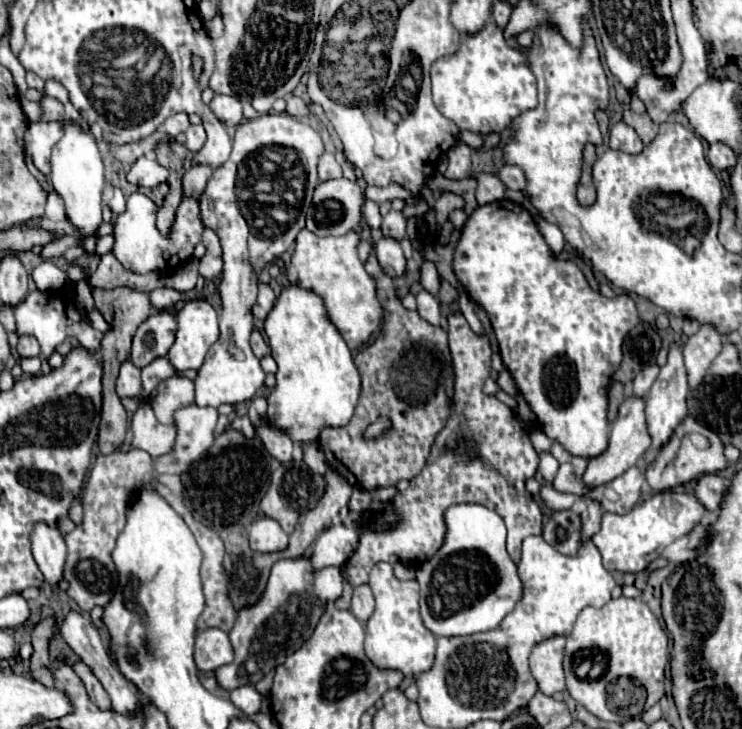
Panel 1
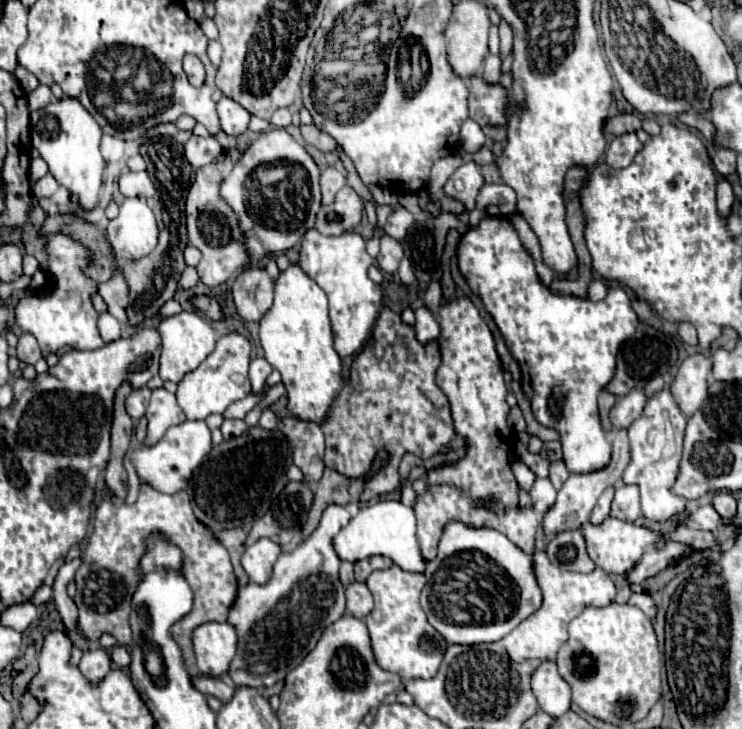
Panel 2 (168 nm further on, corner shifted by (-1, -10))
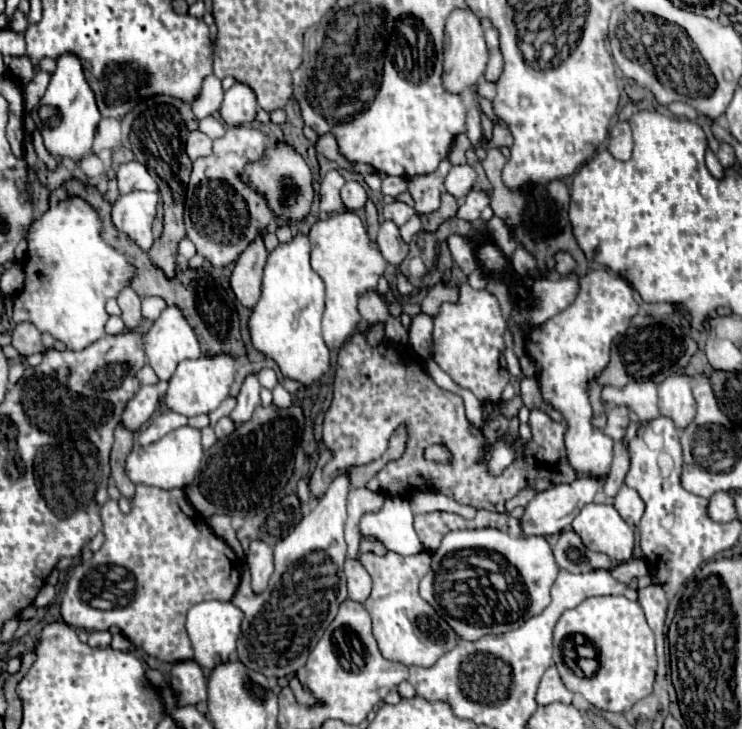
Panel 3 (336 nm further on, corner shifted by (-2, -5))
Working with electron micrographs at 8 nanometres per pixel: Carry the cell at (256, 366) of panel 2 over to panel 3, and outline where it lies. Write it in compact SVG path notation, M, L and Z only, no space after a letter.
M248 374L242 388L240 388L240 394L236 396L238 398L238 404L234 408L234 412L230 414L230 418L236 422L236 426L240 426L242 422L246 422L254 408L260 404L260 382L258 382L258 376L256 374Z

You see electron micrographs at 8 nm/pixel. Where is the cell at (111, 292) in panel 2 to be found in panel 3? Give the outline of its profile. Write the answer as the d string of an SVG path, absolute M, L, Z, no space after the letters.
M126 286L122 290L122 294L118 294L118 306L122 310L122 320L124 320L126 328L134 330L140 324L140 320L142 320L142 314L140 314L140 296L130 286Z

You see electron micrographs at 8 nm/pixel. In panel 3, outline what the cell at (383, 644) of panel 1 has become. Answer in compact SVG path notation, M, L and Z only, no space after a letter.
M388 552L386 556L360 554L358 560L372 576L372 594L364 602L368 614L372 616L374 636L378 648L386 660L402 662L404 666L432 666L442 654L450 652L458 636L456 632L434 612L434 608L420 598L418 584L422 576L430 570L430 554L422 552L416 556L400 556Z

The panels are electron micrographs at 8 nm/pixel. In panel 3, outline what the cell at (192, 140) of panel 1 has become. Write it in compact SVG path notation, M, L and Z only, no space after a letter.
M200 130L190 132L188 140L186 140L186 152L190 156L190 160L196 160L200 156L210 156L212 154L212 140L202 134Z

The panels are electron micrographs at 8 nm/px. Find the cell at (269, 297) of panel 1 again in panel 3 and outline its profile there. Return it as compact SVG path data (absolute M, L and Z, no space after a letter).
M258 236L236 260L230 276L230 288L242 306L254 308L262 292L262 270L266 266L268 252L264 248L262 236Z

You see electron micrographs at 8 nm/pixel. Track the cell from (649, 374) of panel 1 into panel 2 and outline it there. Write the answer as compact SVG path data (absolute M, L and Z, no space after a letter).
M631 391L625 397L619 397L613 409L609 411L609 419L615 429L627 429L643 411L645 395L641 391Z

